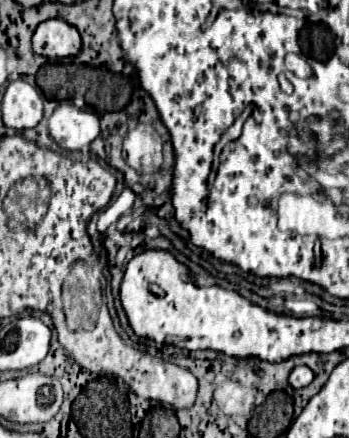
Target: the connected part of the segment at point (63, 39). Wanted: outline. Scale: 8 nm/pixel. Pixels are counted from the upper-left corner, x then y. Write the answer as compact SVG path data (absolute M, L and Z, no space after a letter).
M51 18L41 22L33 34L35 54L47 56L47 58L75 56L79 48L81 48L81 36L77 28L67 24L61 18Z

